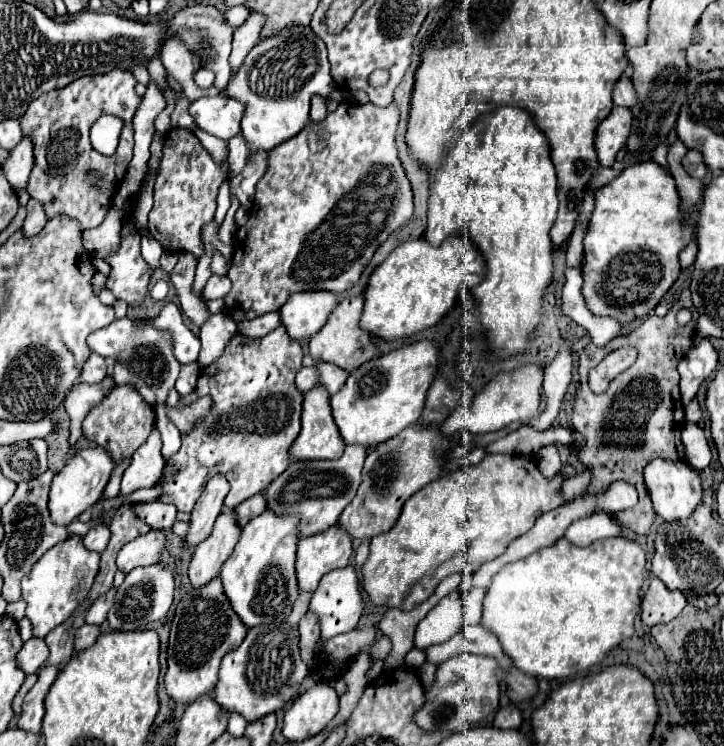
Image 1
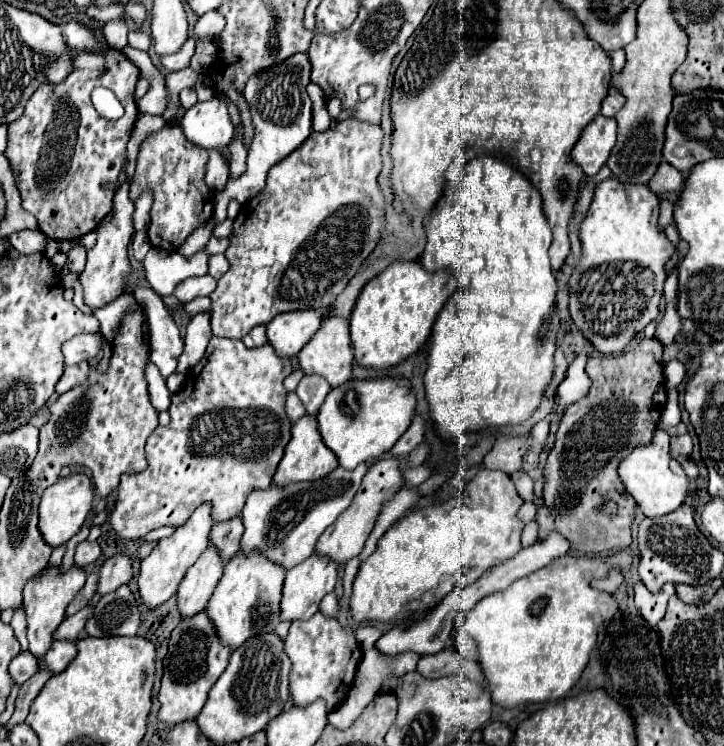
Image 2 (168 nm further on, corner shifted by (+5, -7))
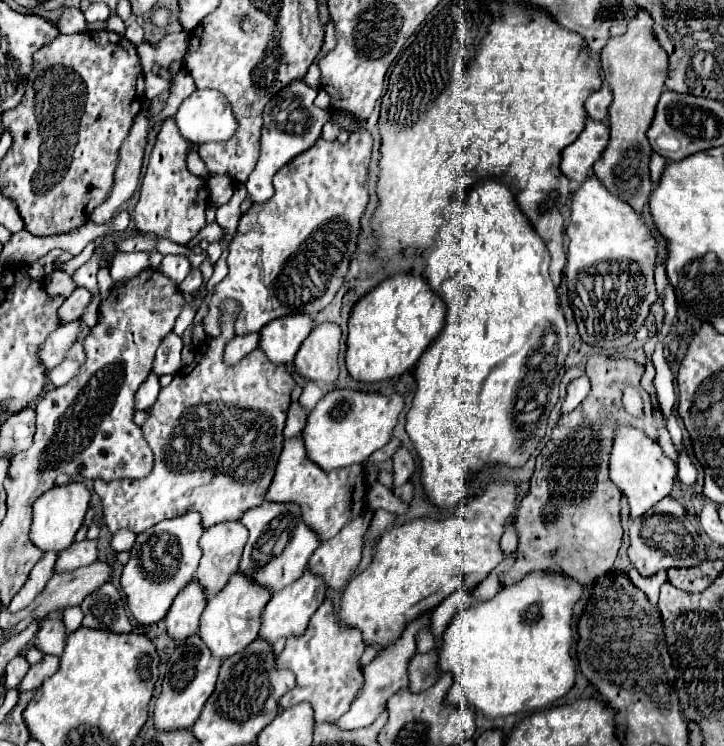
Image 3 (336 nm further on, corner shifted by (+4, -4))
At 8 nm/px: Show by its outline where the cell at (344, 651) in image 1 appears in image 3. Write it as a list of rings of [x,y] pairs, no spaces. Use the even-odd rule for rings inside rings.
[[[326,600],[310,618],[308,630],[298,638],[286,640],[284,652],[276,658],[276,668],[288,668],[296,676],[296,686],[278,700],[278,706],[290,708],[298,702],[310,702],[316,722],[334,722],[352,706],[364,686],[360,666],[362,654],[362,634],[358,630],[344,628],[332,610],[332,602]]]

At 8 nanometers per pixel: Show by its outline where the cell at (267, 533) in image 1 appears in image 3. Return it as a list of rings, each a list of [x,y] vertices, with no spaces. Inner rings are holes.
[[[240,572],[226,584],[214,600],[208,600],[206,610],[200,618],[200,630],[198,636],[202,636],[202,642],[210,648],[214,658],[226,660],[228,656],[234,656],[236,652],[242,652],[250,642],[258,638],[260,628],[260,612],[266,606],[266,600],[270,600],[272,592],[262,592],[262,588],[254,588],[250,580],[242,580]]]

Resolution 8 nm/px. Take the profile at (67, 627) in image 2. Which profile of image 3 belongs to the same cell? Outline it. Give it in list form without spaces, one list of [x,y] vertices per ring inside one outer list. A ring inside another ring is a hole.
[[[46,618],[38,632],[36,632],[36,640],[34,646],[42,652],[42,654],[52,654],[52,656],[60,656],[64,650],[64,638],[66,638],[66,630],[60,618]]]

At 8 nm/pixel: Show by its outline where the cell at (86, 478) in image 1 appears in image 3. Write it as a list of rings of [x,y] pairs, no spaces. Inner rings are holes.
[[[70,482],[64,486],[54,486],[34,502],[34,520],[30,526],[30,540],[42,552],[62,552],[66,550],[84,522],[88,510],[90,492],[82,482]]]

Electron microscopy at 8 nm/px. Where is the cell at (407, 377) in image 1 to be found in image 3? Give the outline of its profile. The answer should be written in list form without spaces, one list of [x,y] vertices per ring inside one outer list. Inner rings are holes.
[[[330,390],[308,414],[306,428],[302,430],[308,458],[324,472],[346,468],[350,464],[364,464],[372,452],[392,438],[392,428],[396,426],[402,408],[404,400],[400,394],[382,396],[378,392]]]

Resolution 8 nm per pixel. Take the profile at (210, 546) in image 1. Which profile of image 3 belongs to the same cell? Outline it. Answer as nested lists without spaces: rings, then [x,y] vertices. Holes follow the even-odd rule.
[[[190,582],[174,600],[164,622],[168,634],[178,644],[198,632],[198,622],[200,622],[200,614],[204,612],[204,606],[206,600],[202,600],[202,592],[198,592],[198,584],[194,582]]]

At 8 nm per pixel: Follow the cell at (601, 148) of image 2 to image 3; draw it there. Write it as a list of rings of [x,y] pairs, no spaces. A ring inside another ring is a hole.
[[[588,120],[582,134],[570,146],[566,146],[566,150],[562,150],[562,174],[568,180],[584,182],[592,164],[602,156],[608,136],[610,132],[606,132],[606,124],[594,124],[594,120]]]

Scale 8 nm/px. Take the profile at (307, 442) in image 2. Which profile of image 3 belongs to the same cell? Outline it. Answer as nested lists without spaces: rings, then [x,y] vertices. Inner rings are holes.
[[[292,438],[292,440],[284,440],[284,448],[276,466],[276,476],[266,492],[266,500],[268,502],[296,502],[302,508],[304,522],[324,542],[334,538],[348,522],[352,522],[356,498],[358,498],[360,510],[364,508],[366,490],[368,490],[368,482],[366,482],[366,472],[362,464],[352,464],[330,474],[322,472],[322,468],[312,464],[312,460],[306,456],[302,438]]]

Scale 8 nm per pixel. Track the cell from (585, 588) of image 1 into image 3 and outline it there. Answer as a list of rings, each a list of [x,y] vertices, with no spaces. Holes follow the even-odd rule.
[[[532,572],[520,582],[502,588],[492,600],[474,608],[459,609],[442,634],[442,646],[436,660],[436,672],[450,672],[453,678],[452,688],[444,702],[464,704],[464,708],[472,708],[482,712],[484,718],[494,720],[518,712],[536,712],[562,698],[574,686],[576,676],[570,646],[574,628],[572,608],[580,598],[580,592],[582,586],[570,576]]]

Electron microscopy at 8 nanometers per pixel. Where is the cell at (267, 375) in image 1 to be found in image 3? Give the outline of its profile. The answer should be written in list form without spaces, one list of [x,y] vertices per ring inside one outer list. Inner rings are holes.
[[[226,300],[220,308],[220,340],[210,338],[198,346],[194,362],[180,368],[170,386],[160,390],[156,404],[148,410],[148,418],[142,424],[144,440],[154,452],[154,466],[150,474],[140,480],[94,480],[94,492],[102,500],[104,520],[110,532],[130,528],[134,534],[140,534],[166,518],[176,518],[190,510],[202,516],[202,528],[210,528],[220,522],[240,520],[246,510],[264,502],[282,452],[282,428],[286,422],[294,380],[282,364],[270,362],[262,350],[254,350],[236,366],[224,364],[222,352],[228,340],[235,337],[234,322],[240,307],[236,300]]]

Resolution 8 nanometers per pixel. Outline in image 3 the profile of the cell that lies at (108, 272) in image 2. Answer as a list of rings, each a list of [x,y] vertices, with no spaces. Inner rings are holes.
[[[76,288],[60,306],[58,310],[58,318],[60,324],[68,324],[72,320],[82,318],[82,312],[86,308],[86,302],[90,302],[90,292],[86,292],[86,288]]]

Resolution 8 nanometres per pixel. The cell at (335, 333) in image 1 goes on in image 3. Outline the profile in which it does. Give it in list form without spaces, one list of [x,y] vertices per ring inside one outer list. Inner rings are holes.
[[[324,322],[302,342],[294,358],[294,368],[310,382],[334,384],[338,378],[338,350],[340,326]]]

